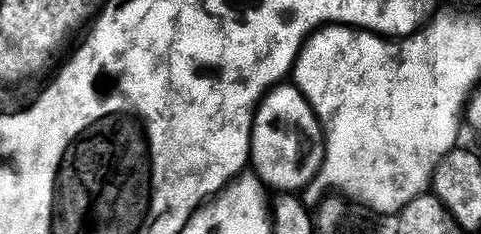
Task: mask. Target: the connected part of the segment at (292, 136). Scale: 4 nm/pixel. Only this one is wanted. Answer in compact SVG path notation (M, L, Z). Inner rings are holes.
M283 82L271 89L255 109L255 124L251 128L251 158L254 175L263 181L268 189L279 194L295 194L312 183L322 170L326 158L326 146L323 138L323 125L315 117L311 104L303 97L300 89Z

